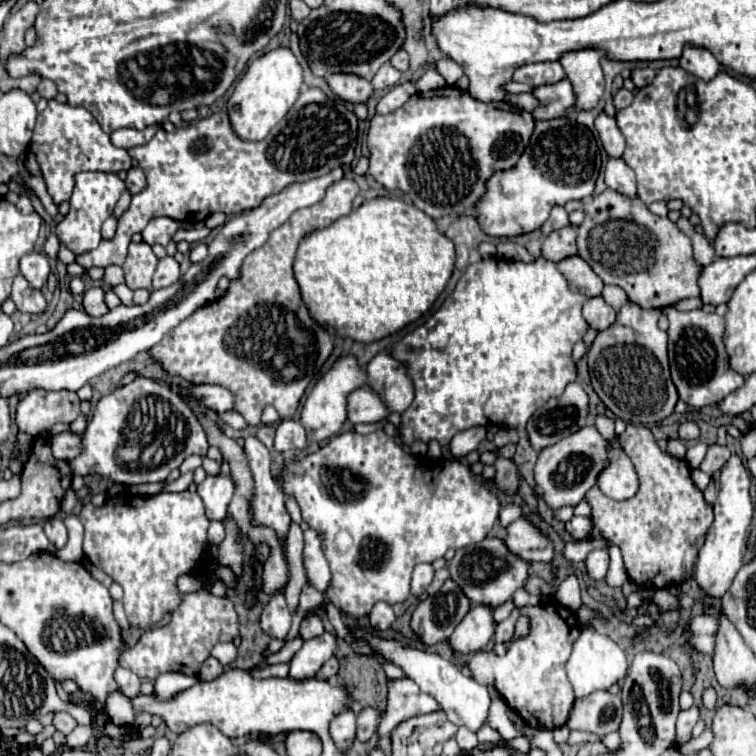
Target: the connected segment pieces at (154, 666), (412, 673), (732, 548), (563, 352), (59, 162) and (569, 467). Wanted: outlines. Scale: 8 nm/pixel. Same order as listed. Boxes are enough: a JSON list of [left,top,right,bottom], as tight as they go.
[[120,591,238,679],[348,623,490,731],[696,453,752,597],[390,257,590,445],[32,99,130,205],[534,425,610,511]]

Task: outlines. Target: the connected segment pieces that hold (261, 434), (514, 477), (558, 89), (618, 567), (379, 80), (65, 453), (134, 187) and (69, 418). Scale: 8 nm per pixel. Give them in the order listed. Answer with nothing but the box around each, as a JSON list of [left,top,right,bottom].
[[256,425,276,449],[494,459,520,491],[532,79,576,119],[606,545,628,587],[372,63,402,89],[52,429,82,461],[126,167,146,195],[16,389,80,437]]

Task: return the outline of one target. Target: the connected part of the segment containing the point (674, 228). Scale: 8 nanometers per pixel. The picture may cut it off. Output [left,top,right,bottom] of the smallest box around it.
[578,189,702,309]

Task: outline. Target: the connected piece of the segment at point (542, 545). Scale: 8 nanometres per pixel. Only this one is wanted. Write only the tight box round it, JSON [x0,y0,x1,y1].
[506,517,554,563]

